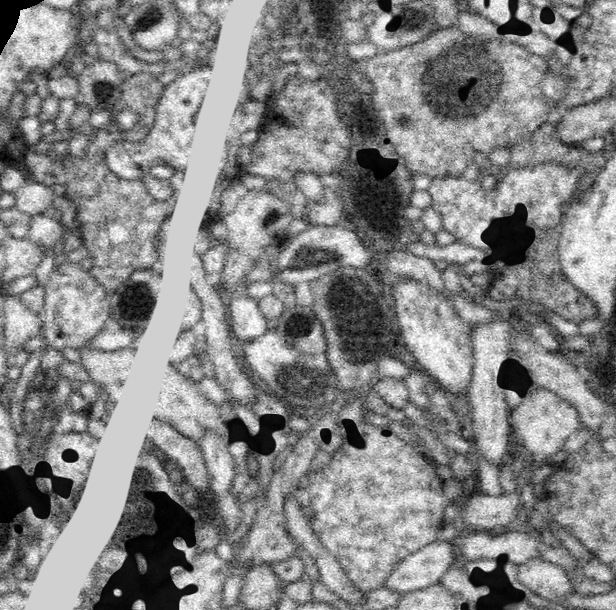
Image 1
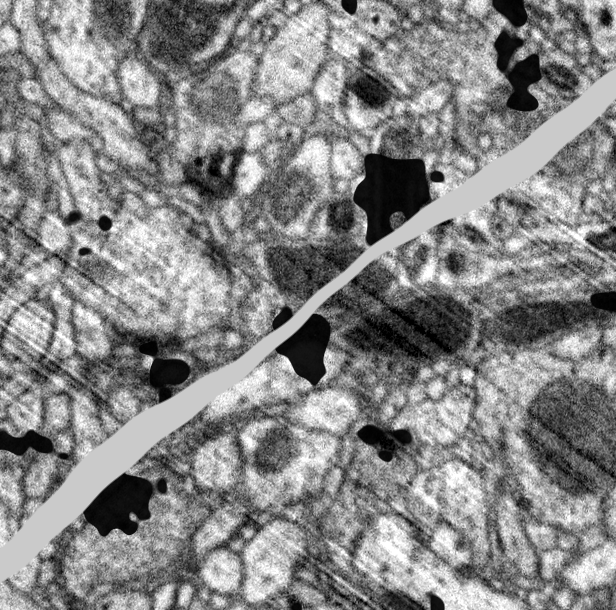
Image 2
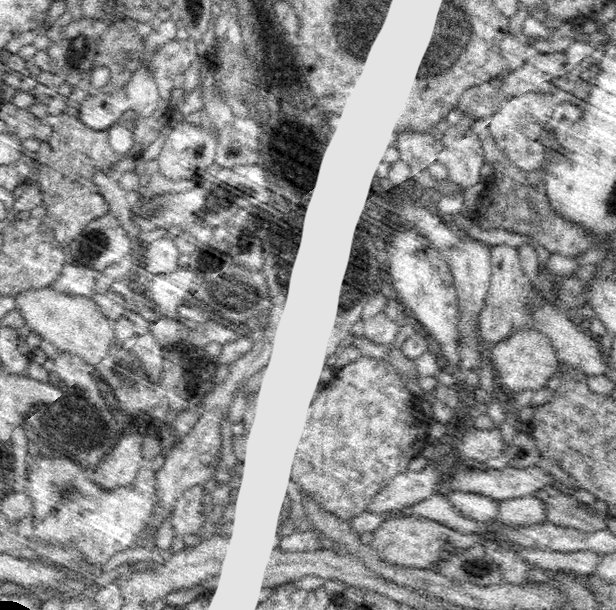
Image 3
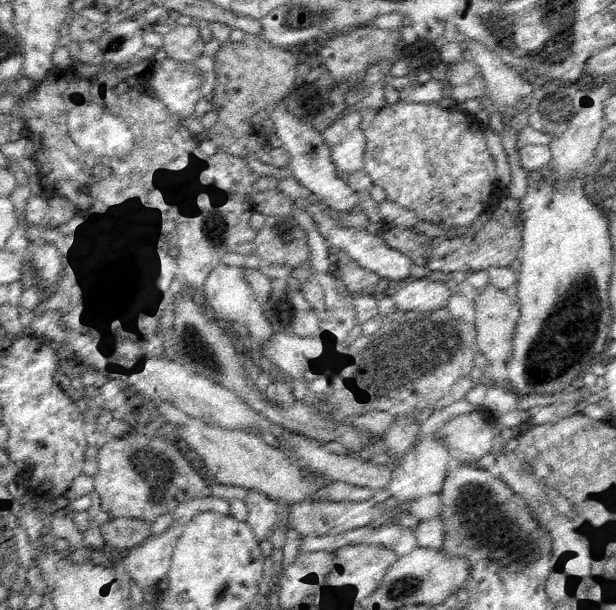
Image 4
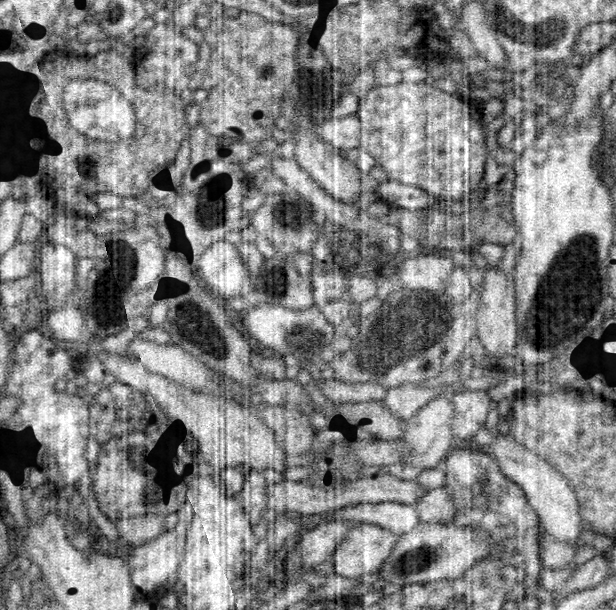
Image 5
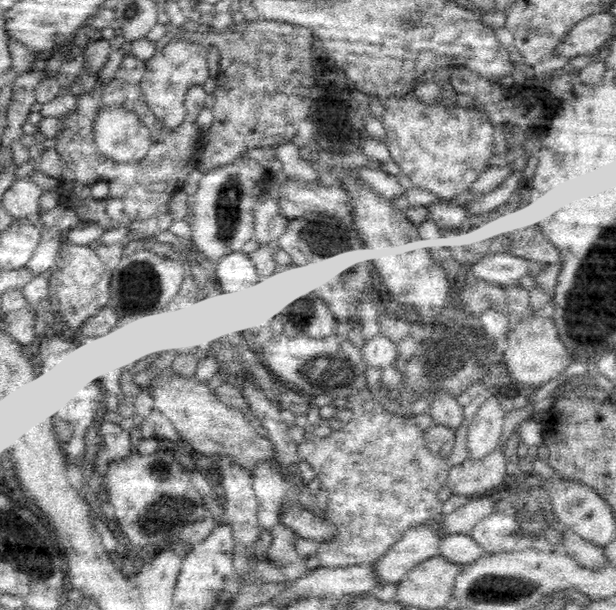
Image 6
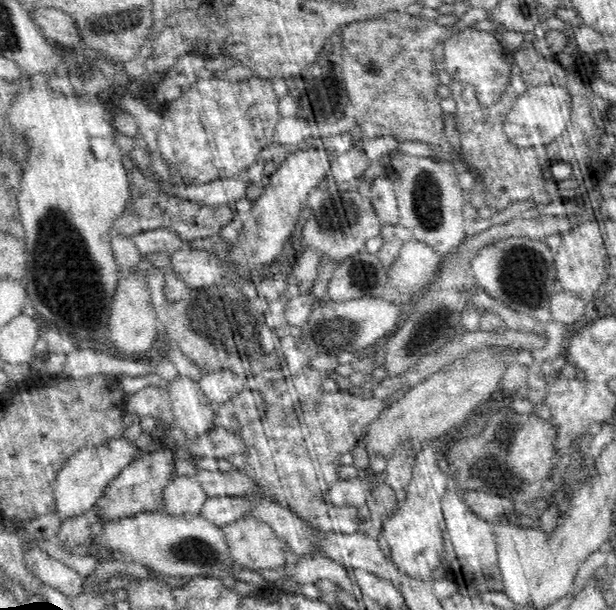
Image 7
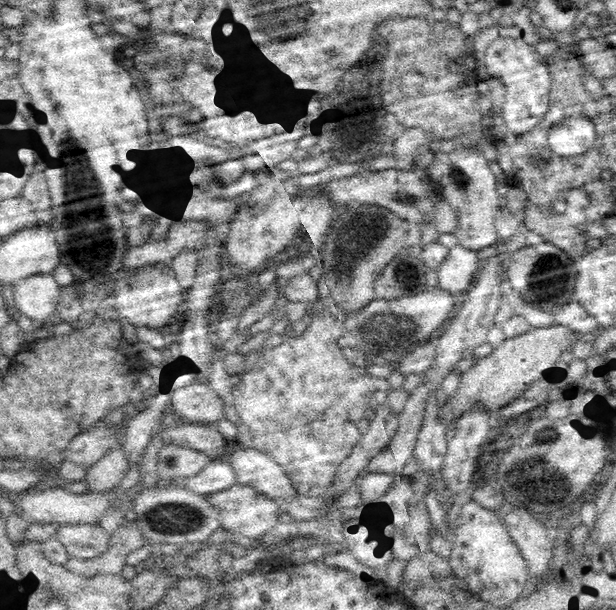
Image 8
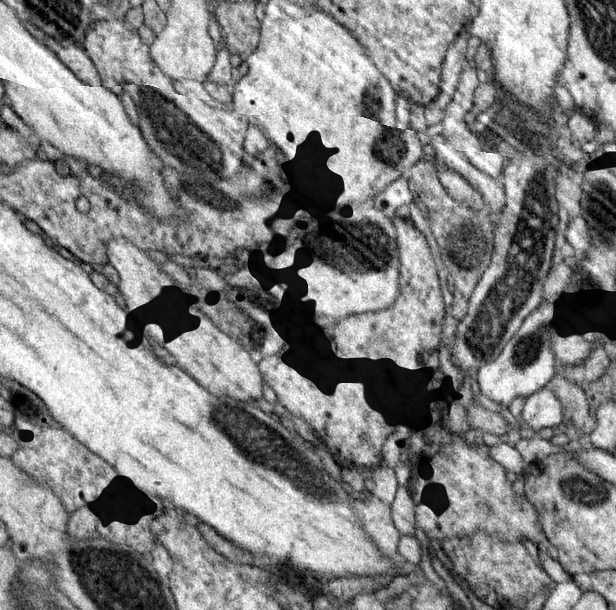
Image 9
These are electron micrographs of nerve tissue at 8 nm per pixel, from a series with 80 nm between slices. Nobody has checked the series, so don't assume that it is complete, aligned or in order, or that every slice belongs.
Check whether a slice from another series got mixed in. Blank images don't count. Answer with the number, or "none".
9

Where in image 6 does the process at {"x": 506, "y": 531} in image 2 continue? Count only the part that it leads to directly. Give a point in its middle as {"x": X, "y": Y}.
{"x": 594, "y": 34}

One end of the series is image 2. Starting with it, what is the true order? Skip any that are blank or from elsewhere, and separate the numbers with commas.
2, 3, 1, 8, 6, 7, 5, 4

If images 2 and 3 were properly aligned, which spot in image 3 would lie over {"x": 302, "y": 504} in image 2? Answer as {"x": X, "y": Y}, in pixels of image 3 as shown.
{"x": 556, "y": 273}

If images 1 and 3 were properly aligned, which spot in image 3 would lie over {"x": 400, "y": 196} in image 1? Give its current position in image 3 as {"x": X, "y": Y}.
{"x": 314, "y": 134}

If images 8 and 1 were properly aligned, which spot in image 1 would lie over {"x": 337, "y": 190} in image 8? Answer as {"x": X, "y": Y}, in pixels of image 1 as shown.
{"x": 388, "y": 258}

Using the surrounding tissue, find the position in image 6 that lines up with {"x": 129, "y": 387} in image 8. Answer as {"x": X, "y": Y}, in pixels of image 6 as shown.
{"x": 551, "y": 452}

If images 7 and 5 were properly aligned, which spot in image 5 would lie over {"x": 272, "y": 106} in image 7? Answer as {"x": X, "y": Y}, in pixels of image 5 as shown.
{"x": 364, "y": 110}

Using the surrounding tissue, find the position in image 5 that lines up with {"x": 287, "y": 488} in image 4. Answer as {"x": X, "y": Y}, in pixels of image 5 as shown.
{"x": 287, "y": 467}

